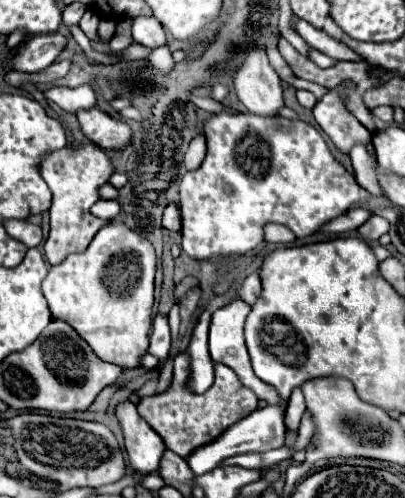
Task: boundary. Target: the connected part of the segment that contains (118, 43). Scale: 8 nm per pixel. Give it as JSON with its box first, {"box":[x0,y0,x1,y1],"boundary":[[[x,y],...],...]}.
{"box":[110,18,132,53],"boundary":[[[131,18],[117,23],[114,37],[110,41],[110,50],[113,53],[121,52],[132,44],[131,25]]]}

